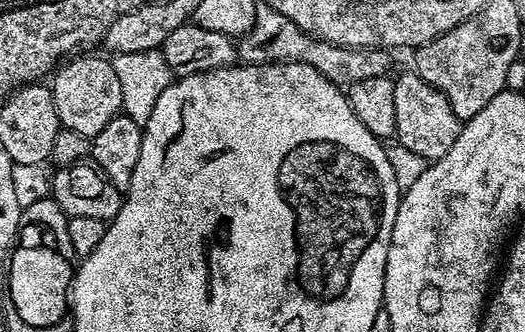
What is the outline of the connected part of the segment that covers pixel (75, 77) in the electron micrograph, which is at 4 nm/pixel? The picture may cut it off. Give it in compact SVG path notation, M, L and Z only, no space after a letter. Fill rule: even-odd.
M76 57L69 59L74 61L66 60L56 70L58 73L54 75L53 81L51 80L55 111L64 128L93 138L99 135L99 131L103 131L103 127L107 127L107 123L111 123L111 119L115 119L122 112L123 90L113 70L112 60L104 61L101 57Z

